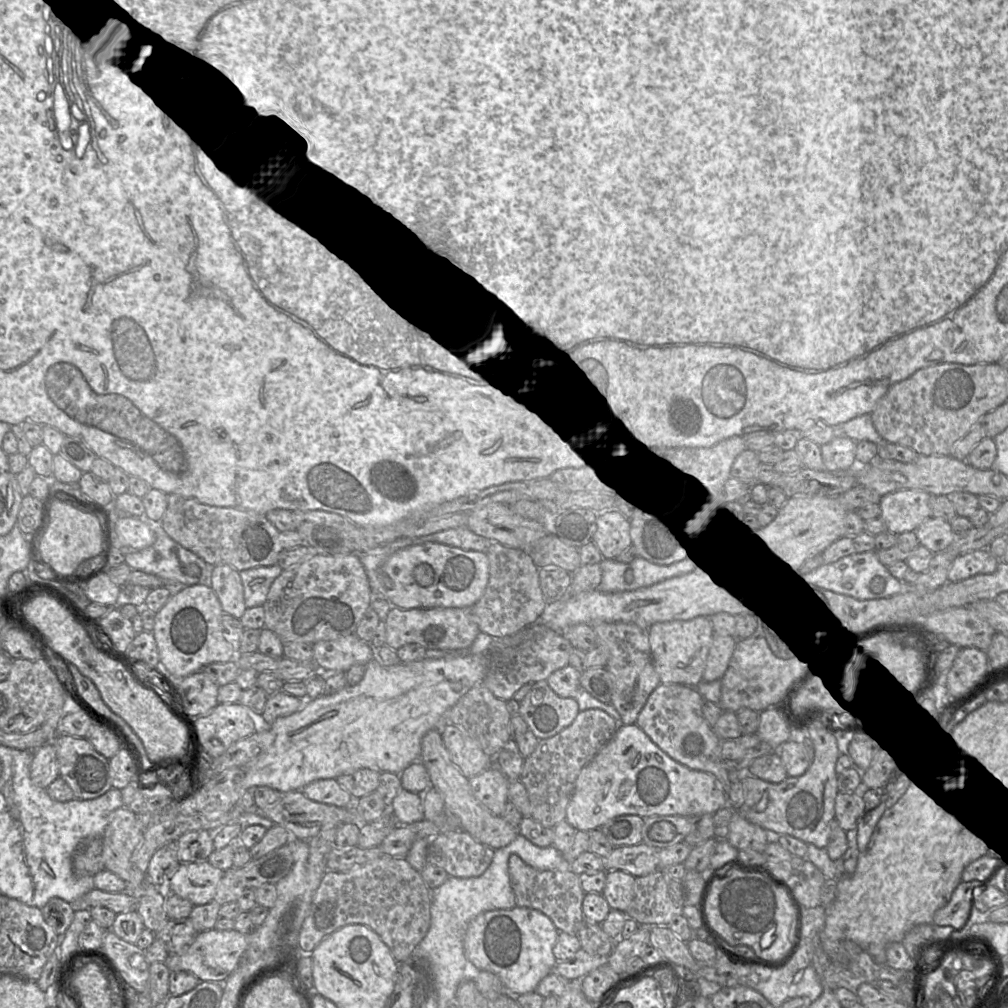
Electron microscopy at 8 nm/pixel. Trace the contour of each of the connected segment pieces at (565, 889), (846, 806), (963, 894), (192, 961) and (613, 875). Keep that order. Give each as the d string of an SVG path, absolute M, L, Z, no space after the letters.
M512 854L509 857L509 876L516 906L542 912L551 919L559 932L577 934L584 920L582 903L586 894L581 887L579 875L571 870L538 870L527 865L517 854Z
M864 786L853 792L839 792L835 800L835 819L844 831L857 827L868 811L863 800Z
M961 881L948 903L935 912L933 923L951 926L954 930L963 928L968 920L969 908L974 903L974 887L979 887L978 881Z
M215 928L197 933L192 944L183 954L169 954L165 964L170 971L186 971L199 981L223 983L238 965L247 948L248 933L232 930L217 930Z
M611 870L606 872L606 882L602 895L611 909L625 912L634 897L634 876L622 871Z

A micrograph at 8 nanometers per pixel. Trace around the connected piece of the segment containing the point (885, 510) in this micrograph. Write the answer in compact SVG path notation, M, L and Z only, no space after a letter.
M899 490L882 496L878 500L879 518L885 530L894 535L915 532L930 517L929 497L920 490Z

